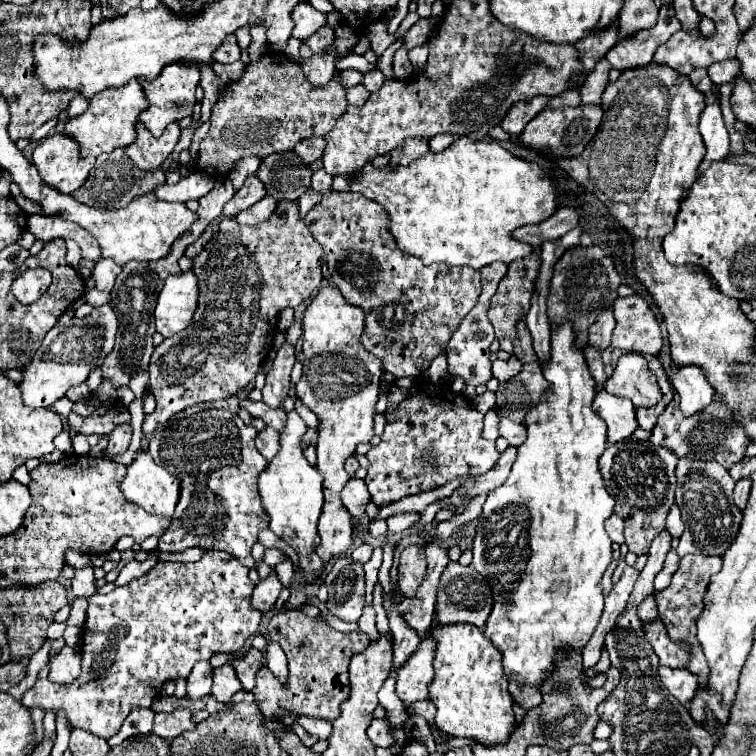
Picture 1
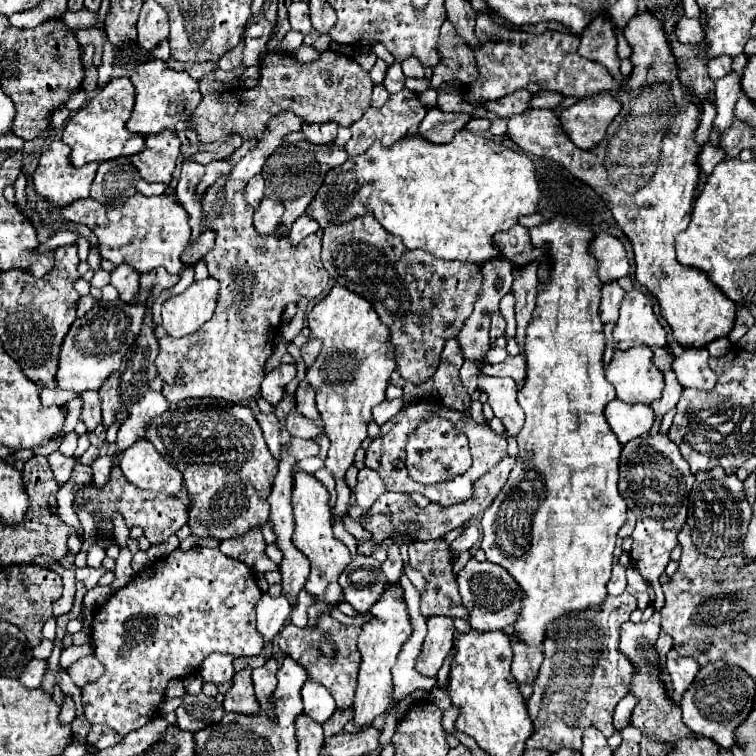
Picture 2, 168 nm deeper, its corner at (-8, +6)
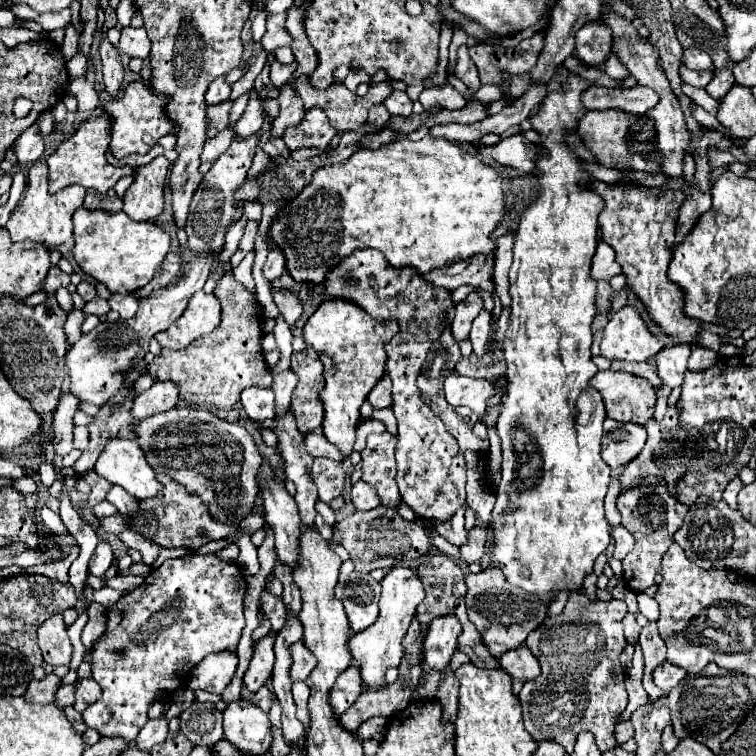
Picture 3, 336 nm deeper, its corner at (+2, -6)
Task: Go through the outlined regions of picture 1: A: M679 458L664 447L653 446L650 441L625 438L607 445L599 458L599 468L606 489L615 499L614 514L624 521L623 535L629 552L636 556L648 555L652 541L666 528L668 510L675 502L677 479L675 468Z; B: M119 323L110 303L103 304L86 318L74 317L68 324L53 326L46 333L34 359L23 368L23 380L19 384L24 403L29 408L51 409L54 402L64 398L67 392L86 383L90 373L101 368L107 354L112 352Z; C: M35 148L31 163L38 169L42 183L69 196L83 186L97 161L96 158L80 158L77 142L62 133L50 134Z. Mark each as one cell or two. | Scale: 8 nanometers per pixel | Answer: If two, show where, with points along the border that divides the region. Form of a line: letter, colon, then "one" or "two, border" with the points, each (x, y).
A: one
B: one
C: one

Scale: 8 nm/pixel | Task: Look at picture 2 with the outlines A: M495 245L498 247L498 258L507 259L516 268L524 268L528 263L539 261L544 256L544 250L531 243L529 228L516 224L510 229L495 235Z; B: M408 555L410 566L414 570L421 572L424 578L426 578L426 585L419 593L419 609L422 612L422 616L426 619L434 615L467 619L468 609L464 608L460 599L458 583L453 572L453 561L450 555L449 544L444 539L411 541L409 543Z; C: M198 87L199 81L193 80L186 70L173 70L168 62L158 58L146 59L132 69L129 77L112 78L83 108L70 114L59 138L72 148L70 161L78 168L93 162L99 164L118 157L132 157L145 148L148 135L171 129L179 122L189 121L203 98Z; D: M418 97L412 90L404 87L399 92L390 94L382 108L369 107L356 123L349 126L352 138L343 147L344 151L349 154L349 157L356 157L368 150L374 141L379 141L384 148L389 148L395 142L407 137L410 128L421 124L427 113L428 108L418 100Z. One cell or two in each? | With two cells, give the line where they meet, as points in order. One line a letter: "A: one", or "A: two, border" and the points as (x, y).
A: one
B: one
C: two, border (129, 77), (135, 88), (135, 97), (132, 111), (125, 126), (130, 131), (145, 137)
D: one

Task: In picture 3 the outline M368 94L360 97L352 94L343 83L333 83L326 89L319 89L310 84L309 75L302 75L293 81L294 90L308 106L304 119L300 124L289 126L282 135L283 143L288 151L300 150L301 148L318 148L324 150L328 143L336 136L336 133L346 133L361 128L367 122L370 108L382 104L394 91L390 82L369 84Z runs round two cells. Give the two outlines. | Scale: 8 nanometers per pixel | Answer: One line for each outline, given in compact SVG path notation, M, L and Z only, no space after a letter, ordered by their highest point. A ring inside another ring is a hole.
M302 75L293 81L294 90L299 96L299 99L303 100L308 107L320 107L325 112L327 119L330 121L330 125L334 127L339 133L346 133L346 131L353 131L357 128L361 128L362 124L367 122L367 117L370 108L377 104L382 104L391 96L391 92L394 91L390 82L382 82L380 84L369 84L370 90L368 94L360 97L352 94L343 83L333 83L326 89L319 89L310 84L309 75Z
M308 107L300 124L289 126L282 135L283 143L288 151L301 148L318 148L324 150L336 136L337 130L320 107Z

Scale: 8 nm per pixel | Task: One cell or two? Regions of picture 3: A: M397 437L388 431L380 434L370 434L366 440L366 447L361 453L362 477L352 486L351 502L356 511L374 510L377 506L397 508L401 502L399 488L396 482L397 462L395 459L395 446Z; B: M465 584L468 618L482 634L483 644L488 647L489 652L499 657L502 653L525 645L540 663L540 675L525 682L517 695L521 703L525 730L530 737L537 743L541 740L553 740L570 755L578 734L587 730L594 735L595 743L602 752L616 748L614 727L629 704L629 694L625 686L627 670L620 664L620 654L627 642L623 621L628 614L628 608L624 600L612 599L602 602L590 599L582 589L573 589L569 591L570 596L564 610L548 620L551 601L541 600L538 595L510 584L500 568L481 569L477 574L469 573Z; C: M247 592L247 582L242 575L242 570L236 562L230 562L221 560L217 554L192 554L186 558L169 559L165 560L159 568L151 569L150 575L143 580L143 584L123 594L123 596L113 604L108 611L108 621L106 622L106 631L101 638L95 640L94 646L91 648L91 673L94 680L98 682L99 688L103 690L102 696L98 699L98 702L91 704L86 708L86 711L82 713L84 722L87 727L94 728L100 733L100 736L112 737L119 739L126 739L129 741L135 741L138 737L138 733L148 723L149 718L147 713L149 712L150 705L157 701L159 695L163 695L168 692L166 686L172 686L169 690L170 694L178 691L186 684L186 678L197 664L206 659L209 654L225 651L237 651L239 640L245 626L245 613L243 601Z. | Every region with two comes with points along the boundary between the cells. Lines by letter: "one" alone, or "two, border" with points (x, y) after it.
A: two, border (361, 480), (365, 481), (376, 492), (382, 504)
B: two, border (547, 620), (527, 636), (524, 640), (525, 644)
C: one

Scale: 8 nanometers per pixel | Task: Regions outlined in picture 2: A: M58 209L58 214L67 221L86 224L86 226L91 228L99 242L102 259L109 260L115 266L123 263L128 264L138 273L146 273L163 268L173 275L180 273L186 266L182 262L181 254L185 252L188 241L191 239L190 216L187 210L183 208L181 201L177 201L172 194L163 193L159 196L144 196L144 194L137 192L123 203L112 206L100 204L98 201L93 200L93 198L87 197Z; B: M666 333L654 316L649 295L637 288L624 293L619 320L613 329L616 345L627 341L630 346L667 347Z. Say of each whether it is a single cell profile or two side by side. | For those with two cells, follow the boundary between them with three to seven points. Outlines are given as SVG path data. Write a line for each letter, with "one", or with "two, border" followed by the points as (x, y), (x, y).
A: one
B: one

